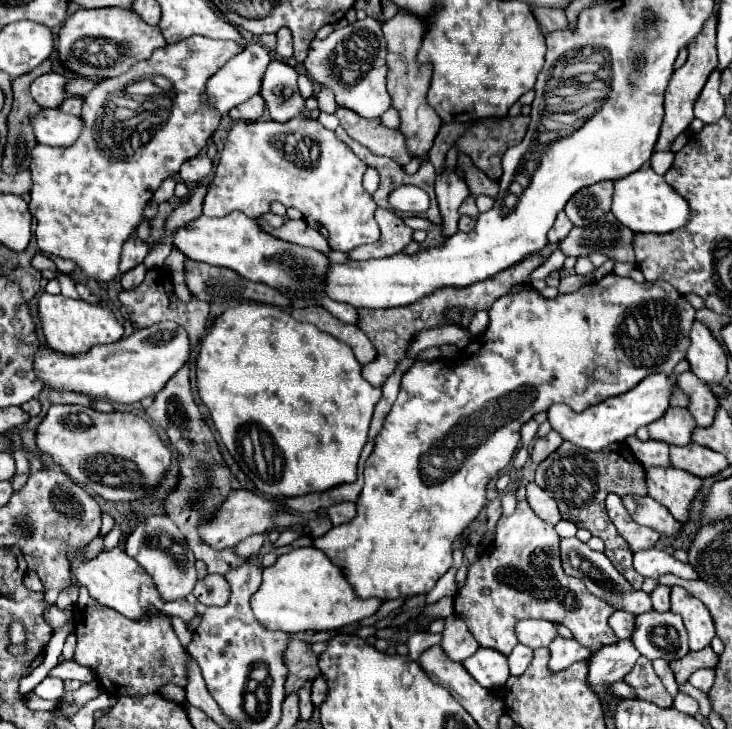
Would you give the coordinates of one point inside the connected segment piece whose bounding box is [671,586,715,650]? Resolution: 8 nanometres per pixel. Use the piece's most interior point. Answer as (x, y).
(698, 622)

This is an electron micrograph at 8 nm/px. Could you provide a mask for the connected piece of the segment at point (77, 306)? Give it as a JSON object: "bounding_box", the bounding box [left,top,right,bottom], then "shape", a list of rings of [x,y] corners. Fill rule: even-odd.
{"bounding_box":[37,292,123,352],"shape":[[[43,292],[37,304],[39,322],[47,344],[57,352],[87,352],[95,344],[111,344],[123,336],[123,326],[117,322],[111,310],[99,304],[87,304],[83,300],[71,300],[61,294],[53,296]]]}

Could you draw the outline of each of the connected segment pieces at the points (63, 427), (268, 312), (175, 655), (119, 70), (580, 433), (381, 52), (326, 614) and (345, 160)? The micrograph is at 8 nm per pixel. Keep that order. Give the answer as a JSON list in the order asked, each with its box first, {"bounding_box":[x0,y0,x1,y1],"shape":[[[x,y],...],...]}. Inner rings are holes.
[{"bounding_box":[35,406,171,502],"shape":[[[51,406],[41,424],[37,426],[35,432],[37,448],[39,452],[51,456],[55,464],[79,486],[87,488],[93,494],[99,494],[105,500],[115,500],[115,502],[131,502],[137,498],[143,498],[149,488],[155,488],[157,482],[161,480],[163,472],[169,468],[171,462],[171,452],[169,448],[161,442],[157,430],[145,420],[129,412],[111,412],[111,414],[101,414],[93,408],[85,406]]]},{"bounding_box":[195,302,381,496],"shape":[[[241,302],[239,306],[223,310],[223,314],[215,316],[211,320],[211,326],[201,340],[201,350],[195,366],[197,374],[197,388],[203,404],[209,408],[211,418],[215,422],[217,432],[221,434],[223,444],[235,458],[235,462],[241,466],[241,470],[255,482],[255,486],[265,494],[265,496],[303,496],[311,492],[323,492],[333,486],[339,486],[343,482],[355,482],[357,478],[357,462],[359,454],[367,442],[367,432],[369,432],[369,422],[373,416],[373,408],[381,398],[381,390],[373,388],[367,380],[361,376],[361,366],[355,360],[351,348],[343,344],[341,340],[335,340],[333,336],[327,336],[327,332],[319,332],[311,324],[303,324],[291,318],[289,312],[285,312],[279,306],[269,306],[269,304],[255,304],[255,302]]]},{"bounding_box":[73,588,187,696],"shape":[[[81,588],[81,594],[79,594],[79,600],[75,604],[75,610],[73,610],[73,620],[75,620],[75,634],[77,634],[77,648],[75,648],[75,662],[79,662],[81,666],[89,666],[89,668],[95,668],[97,670],[97,676],[99,676],[99,682],[103,686],[103,690],[111,696],[135,696],[135,694],[153,694],[153,692],[159,692],[159,688],[167,682],[173,682],[177,686],[185,686],[187,684],[187,674],[185,674],[185,660],[187,660],[187,654],[179,642],[179,638],[175,636],[175,630],[171,628],[171,622],[167,620],[167,616],[153,616],[155,612],[151,612],[151,616],[147,616],[147,620],[127,620],[121,612],[115,612],[113,608],[103,608],[103,604],[91,600],[91,596],[87,594],[87,588]]]},{"bounding_box":[57,8,167,78],"shape":[[[79,8],[59,30],[57,48],[59,60],[79,76],[89,78],[113,78],[125,74],[137,62],[149,60],[157,48],[163,48],[167,42],[159,32],[159,26],[151,26],[145,20],[139,20],[133,10],[125,8]]]},{"bounding_box":[547,374,675,452],"shape":[[[651,374],[645,380],[641,380],[635,388],[631,388],[629,392],[611,396],[605,402],[593,404],[585,412],[573,412],[565,404],[553,404],[547,410],[547,422],[551,424],[555,432],[561,434],[563,440],[573,442],[579,448],[587,448],[595,452],[599,448],[605,448],[607,444],[623,442],[627,436],[635,434],[639,426],[647,426],[659,416],[663,416],[665,410],[669,408],[669,396],[671,396],[673,382],[675,380],[671,380],[665,374]]]},{"bounding_box":[305,16,391,118],"shape":[[[367,16],[349,24],[341,30],[335,30],[325,40],[313,40],[309,44],[309,54],[305,60],[307,74],[319,82],[329,86],[335,92],[335,100],[343,108],[351,108],[363,118],[377,118],[387,108],[391,108],[391,96],[387,96],[387,48],[381,32],[381,24]]]},{"bounding_box":[251,546,381,634],"shape":[[[307,546],[281,554],[273,566],[263,568],[263,582],[251,596],[255,618],[267,628],[285,634],[307,630],[339,630],[363,618],[369,618],[381,606],[379,600],[359,600],[341,570],[325,556],[323,550]]]},{"bounding_box":[203,118,379,252],"shape":[[[293,118],[283,124],[273,120],[255,124],[237,121],[228,134],[225,150],[215,170],[215,178],[203,200],[203,216],[221,218],[233,210],[241,210],[249,218],[257,218],[259,214],[269,210],[269,204],[273,200],[279,200],[287,208],[293,206],[301,210],[303,218],[327,238],[331,250],[351,252],[357,246],[373,244],[379,240],[379,226],[375,222],[377,204],[361,184],[365,170],[367,164],[363,164],[363,160],[359,160],[345,142],[337,140],[335,134],[323,128],[317,120]]]}]

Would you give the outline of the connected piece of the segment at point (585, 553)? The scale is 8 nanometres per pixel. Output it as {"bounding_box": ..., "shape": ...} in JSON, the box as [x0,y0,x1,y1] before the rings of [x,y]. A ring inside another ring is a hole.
{"bounding_box":[561,538,651,614],"shape":[[[561,538],[561,562],[563,562],[563,568],[569,576],[575,576],[575,578],[581,578],[583,584],[587,586],[587,590],[595,596],[599,596],[601,600],[605,600],[607,604],[615,606],[617,610],[625,610],[629,614],[643,614],[643,612],[649,612],[651,610],[651,598],[647,592],[643,590],[635,590],[631,588],[631,584],[627,584],[627,578],[617,570],[613,568],[611,560],[607,560],[607,556],[603,552],[595,552],[591,550],[587,544],[579,542],[577,538]],[[575,550],[581,558],[581,568],[573,568],[569,564],[569,552]]]}

